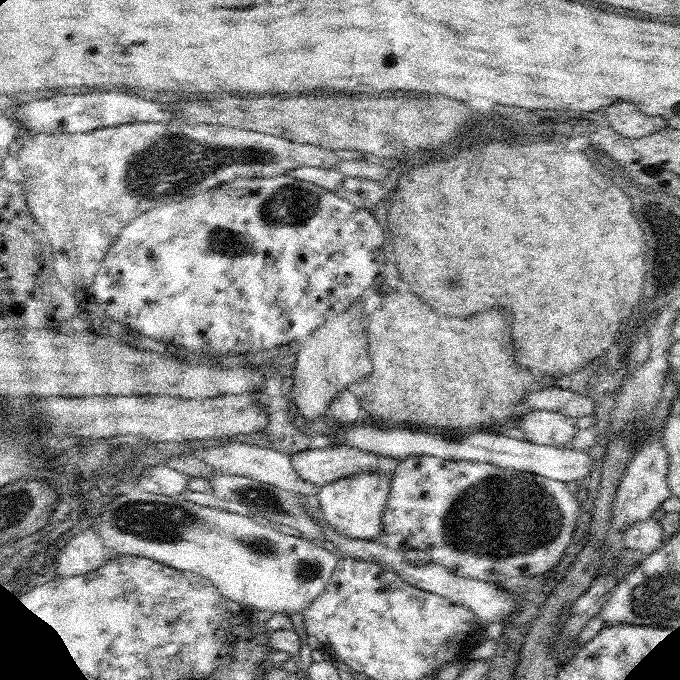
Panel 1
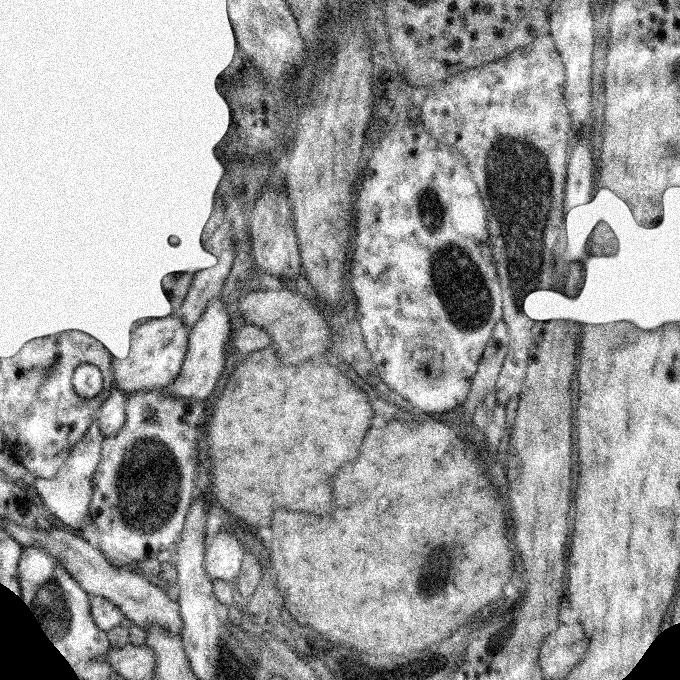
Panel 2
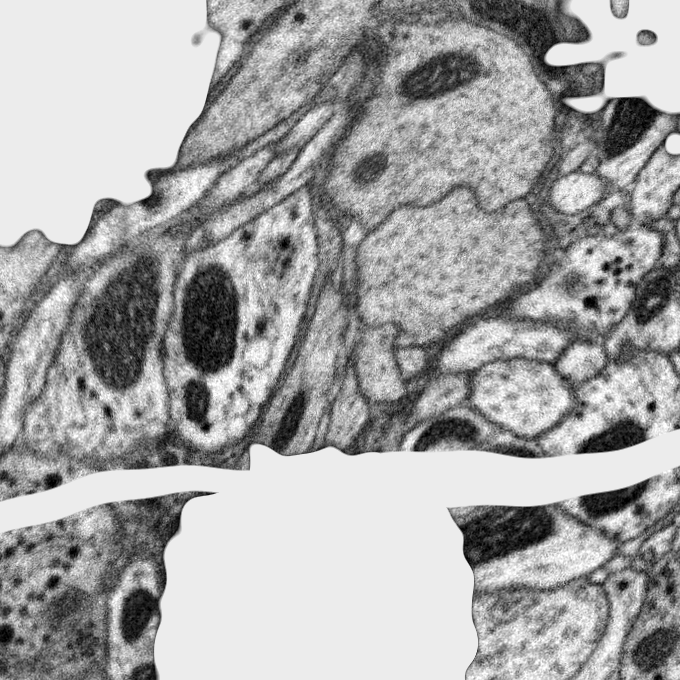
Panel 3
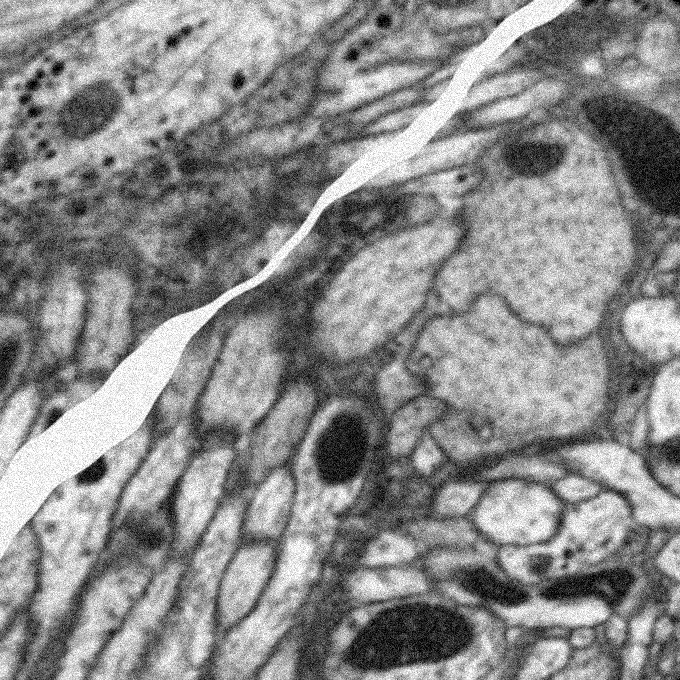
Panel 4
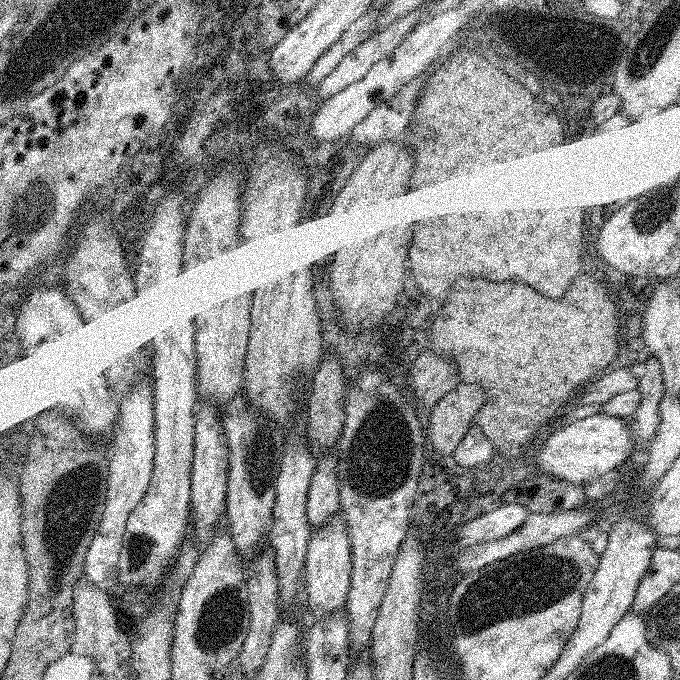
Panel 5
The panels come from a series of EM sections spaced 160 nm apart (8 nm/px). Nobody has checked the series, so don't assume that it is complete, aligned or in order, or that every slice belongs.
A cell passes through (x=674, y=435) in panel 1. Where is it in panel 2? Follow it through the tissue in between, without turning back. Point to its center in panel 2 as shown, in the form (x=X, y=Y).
(x=136, y=663)

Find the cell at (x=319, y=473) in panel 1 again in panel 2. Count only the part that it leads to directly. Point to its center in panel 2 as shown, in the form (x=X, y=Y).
(x=202, y=365)

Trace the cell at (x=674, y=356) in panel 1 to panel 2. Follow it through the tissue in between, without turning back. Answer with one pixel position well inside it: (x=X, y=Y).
(x=215, y=657)

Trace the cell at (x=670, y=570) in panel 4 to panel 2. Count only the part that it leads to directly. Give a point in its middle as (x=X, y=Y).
(x=144, y=603)

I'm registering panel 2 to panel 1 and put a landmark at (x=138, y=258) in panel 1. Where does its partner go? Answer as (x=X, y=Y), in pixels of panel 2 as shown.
(x=432, y=151)

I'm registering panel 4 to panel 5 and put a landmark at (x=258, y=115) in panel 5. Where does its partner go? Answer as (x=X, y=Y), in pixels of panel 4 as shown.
(x=345, y=101)

